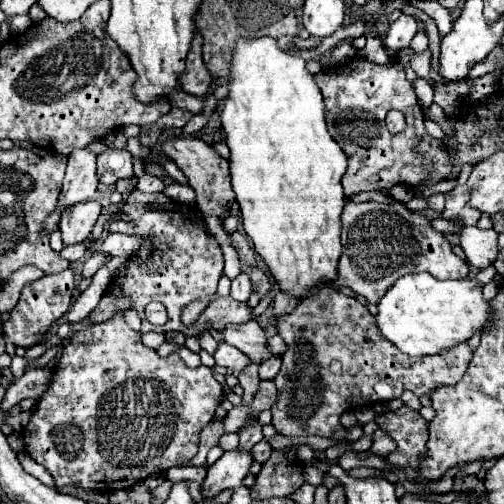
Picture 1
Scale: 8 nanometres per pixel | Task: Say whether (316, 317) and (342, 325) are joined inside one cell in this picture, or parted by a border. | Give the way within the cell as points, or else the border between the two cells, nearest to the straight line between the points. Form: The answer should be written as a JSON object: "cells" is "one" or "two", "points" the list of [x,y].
{"cells":"one","points":[[330,317]]}

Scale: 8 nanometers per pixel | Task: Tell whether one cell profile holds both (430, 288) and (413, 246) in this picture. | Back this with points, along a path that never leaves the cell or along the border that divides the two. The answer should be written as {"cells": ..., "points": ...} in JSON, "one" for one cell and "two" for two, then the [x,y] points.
{"cells":"two","points":[[377,305],[379,303],[379,300],[384,296],[384,293],[401,276],[406,276],[410,273],[428,272],[437,280],[460,280],[468,278]]}

